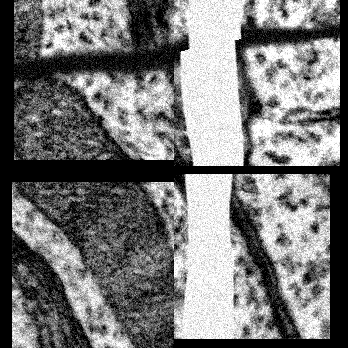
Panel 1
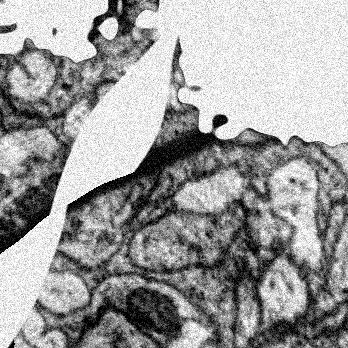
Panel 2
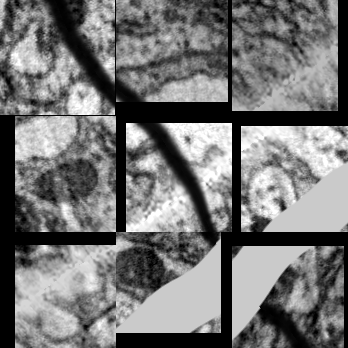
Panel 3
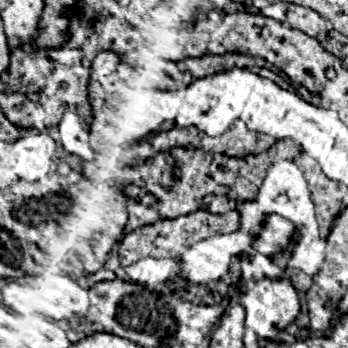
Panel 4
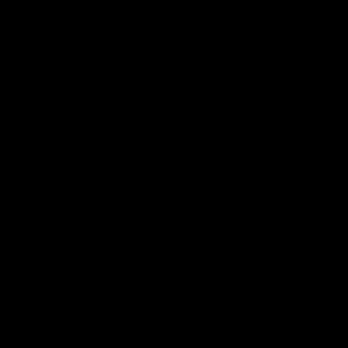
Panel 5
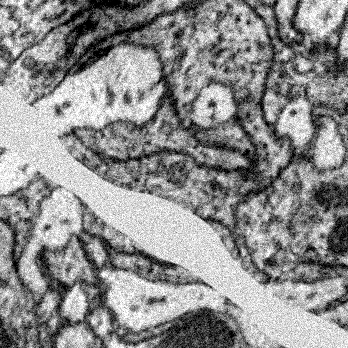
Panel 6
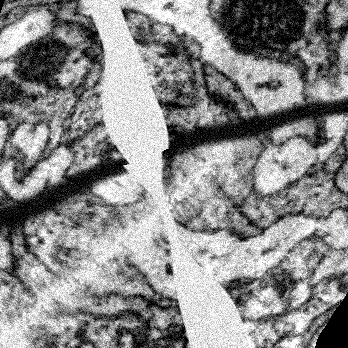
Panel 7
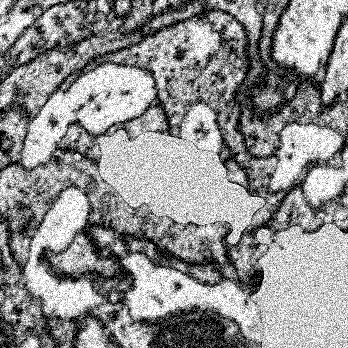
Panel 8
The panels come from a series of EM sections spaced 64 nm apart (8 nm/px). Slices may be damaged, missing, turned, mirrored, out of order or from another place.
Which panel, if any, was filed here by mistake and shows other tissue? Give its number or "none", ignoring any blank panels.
1

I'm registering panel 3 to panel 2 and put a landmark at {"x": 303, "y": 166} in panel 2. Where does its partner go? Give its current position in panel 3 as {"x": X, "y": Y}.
{"x": 277, "y": 169}

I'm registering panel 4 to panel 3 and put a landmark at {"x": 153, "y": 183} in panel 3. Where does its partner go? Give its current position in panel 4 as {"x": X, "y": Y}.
{"x": 141, "y": 184}

